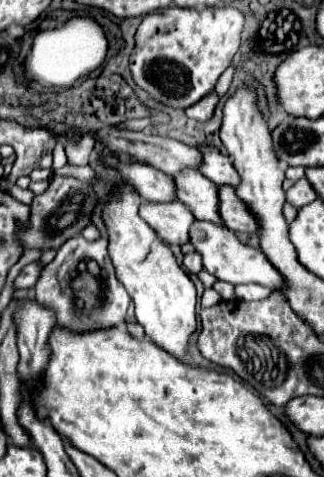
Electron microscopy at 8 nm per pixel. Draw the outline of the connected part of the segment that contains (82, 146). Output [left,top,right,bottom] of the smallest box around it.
[65,130,95,166]

